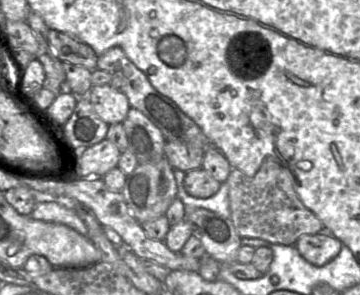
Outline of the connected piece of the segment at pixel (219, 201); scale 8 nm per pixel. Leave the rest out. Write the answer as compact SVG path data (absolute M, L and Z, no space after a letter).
M174 169L177 197L184 203L185 207L204 208L223 217L230 218L229 186L226 181L221 183L215 195L209 198L197 198L186 192L183 184L185 175L186 172Z

